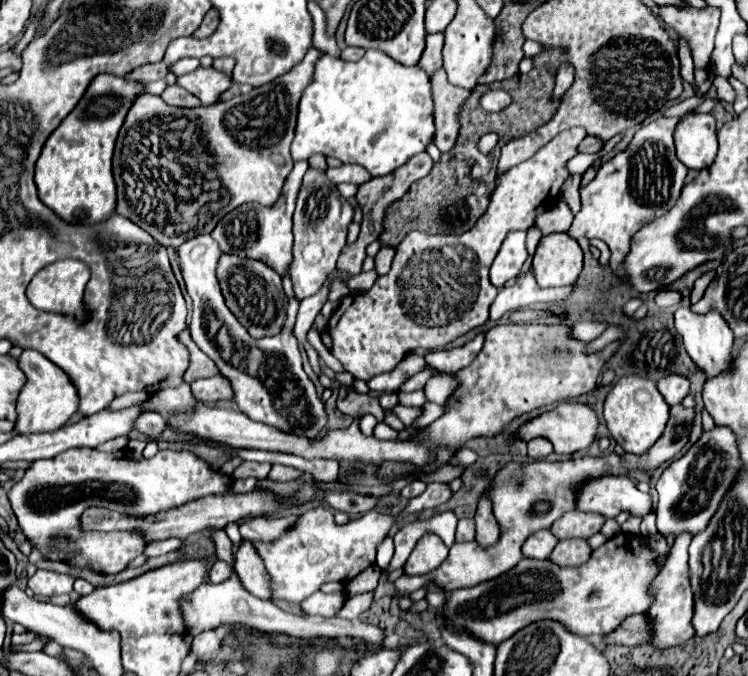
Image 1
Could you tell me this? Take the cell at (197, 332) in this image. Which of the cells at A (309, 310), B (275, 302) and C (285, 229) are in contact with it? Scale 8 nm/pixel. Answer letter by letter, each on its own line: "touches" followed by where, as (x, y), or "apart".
A: touches (292, 325)
B: touches (235, 315)
C: touches (216, 242)

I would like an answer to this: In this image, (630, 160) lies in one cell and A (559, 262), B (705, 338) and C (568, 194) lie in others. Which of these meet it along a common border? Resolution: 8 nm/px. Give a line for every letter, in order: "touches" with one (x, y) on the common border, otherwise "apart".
A: touches (571, 236)
B: apart
C: touches (580, 201)

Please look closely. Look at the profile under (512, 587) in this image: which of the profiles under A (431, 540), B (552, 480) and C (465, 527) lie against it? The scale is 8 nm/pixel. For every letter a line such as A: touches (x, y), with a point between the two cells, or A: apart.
A: apart
B: touches (488, 579)
C: apart

